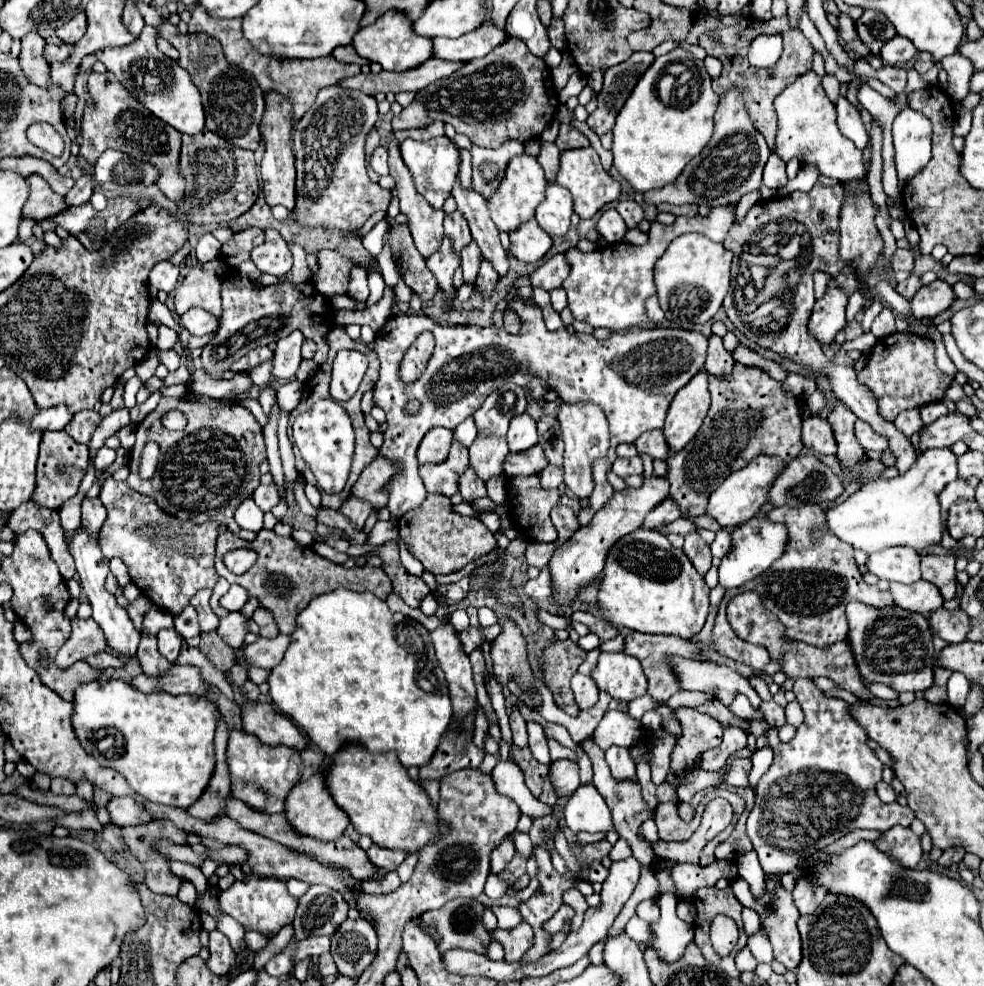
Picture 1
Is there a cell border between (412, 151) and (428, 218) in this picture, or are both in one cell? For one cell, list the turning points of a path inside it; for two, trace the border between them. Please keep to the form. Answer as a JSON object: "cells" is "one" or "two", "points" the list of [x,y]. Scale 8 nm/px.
{"cells":"two","points":[[399,142],[399,150],[403,162],[412,174],[416,191],[434,209],[443,209]]}

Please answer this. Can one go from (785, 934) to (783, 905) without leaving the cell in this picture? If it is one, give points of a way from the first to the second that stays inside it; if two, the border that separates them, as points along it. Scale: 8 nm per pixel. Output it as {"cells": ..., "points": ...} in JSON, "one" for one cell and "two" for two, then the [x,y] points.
{"cells":"one","points":[[788,920]]}

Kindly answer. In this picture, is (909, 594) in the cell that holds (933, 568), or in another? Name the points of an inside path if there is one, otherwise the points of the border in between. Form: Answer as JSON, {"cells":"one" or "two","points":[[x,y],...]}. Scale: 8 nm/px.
{"cells":"two","points":[[921,578],[933,583],[937,590],[940,590],[945,600]]}

